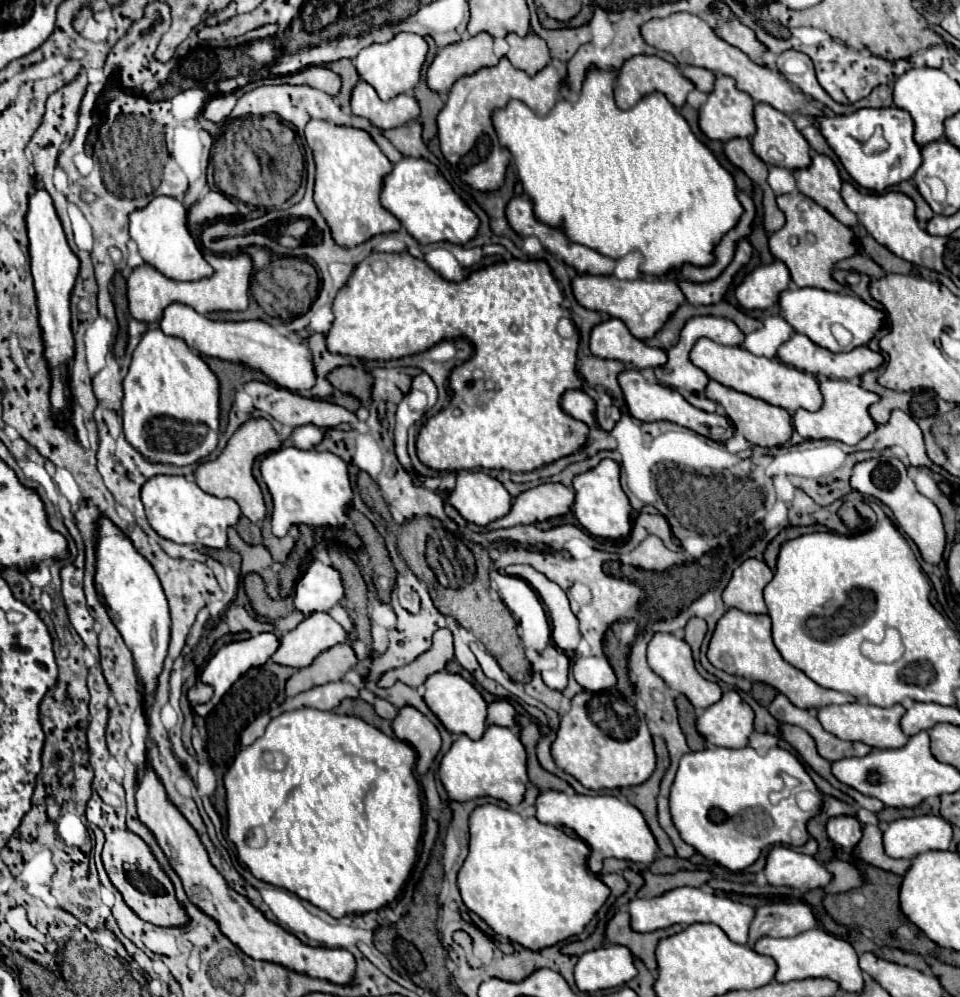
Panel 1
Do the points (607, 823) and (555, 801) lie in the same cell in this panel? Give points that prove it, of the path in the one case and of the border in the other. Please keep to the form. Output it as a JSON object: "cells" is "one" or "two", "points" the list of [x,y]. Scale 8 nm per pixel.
{"cells":"one","points":[[581,814]]}

